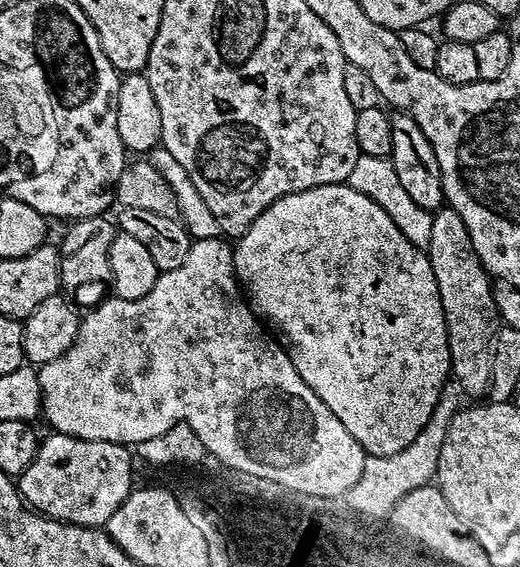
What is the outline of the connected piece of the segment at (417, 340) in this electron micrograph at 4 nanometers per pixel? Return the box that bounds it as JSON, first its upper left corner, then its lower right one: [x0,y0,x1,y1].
[233,184,451,456]

